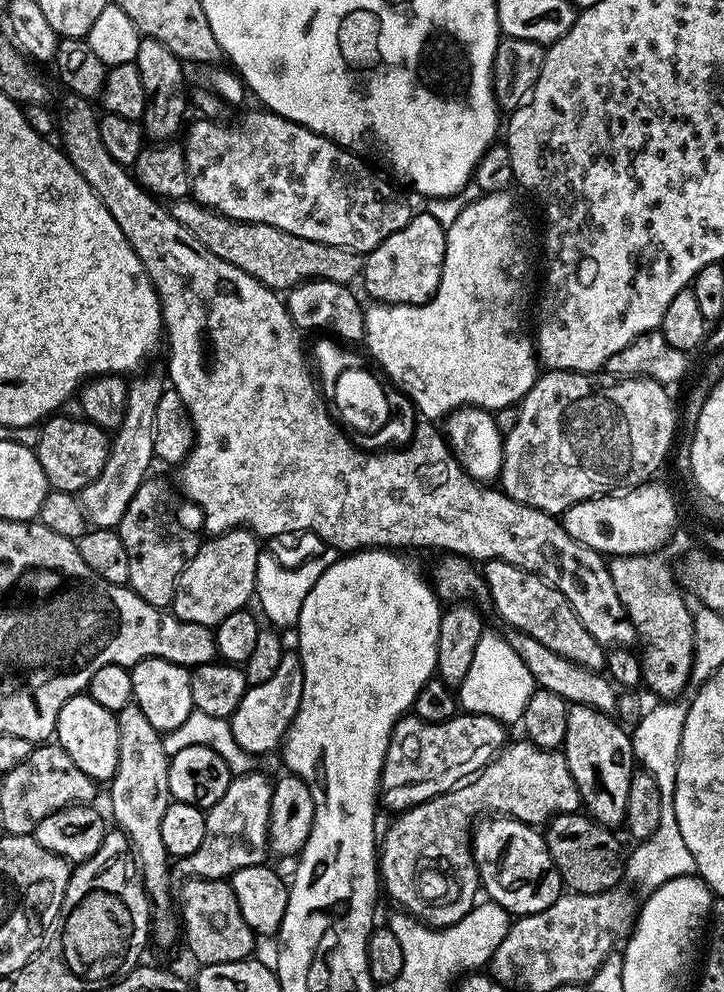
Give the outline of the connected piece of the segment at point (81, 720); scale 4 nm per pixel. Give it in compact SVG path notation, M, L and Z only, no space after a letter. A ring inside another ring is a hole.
M87 694L71 696L58 714L54 736L66 754L74 758L78 770L85 772L93 782L111 781L120 753L120 731L114 713L94 702Z

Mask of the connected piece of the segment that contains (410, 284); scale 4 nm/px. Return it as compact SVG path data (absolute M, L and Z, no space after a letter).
M430 213L413 215L402 230L390 234L362 260L364 288L373 301L382 304L410 304L419 306L431 297L440 281L444 265L445 225L439 224Z

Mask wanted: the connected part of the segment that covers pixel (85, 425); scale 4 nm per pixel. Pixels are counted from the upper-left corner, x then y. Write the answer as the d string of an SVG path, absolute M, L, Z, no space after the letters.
M53 415L39 429L40 436L38 432L38 439L34 444L35 454L48 476L49 485L55 491L79 494L87 484L94 482L102 474L108 461L110 436L105 429L99 428L87 418L71 420L68 416L60 415Z

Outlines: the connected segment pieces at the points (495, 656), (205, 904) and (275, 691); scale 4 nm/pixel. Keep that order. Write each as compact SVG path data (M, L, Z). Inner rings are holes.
M503 635L480 636L475 648L470 653L472 661L464 672L464 681L458 688L458 704L465 713L478 716L489 716L499 720L505 726L523 721L524 711L538 685L532 679L526 662L518 658L518 654Z
M188 878L185 881L180 896L178 892L178 916L182 921L182 940L188 943L188 952L197 960L197 965L249 959L258 937L246 918L242 918L231 883L224 878Z
M285 651L275 675L259 688L250 688L244 693L239 706L230 717L232 740L250 754L262 754L281 745L288 729L291 728L301 706L304 689L304 664L297 651Z

